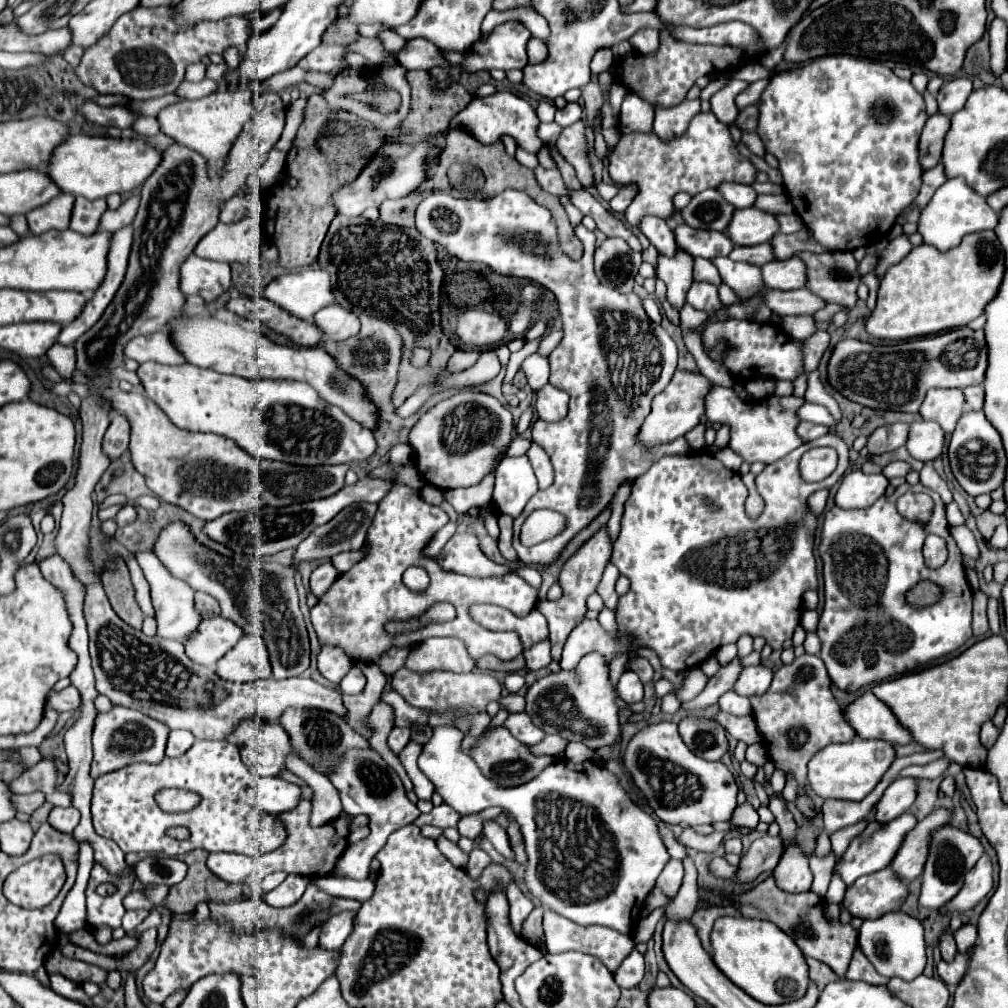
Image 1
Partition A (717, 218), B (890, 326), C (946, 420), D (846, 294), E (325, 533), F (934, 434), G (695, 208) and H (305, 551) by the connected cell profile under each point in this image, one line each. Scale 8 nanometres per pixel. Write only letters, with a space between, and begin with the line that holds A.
A G
B
C
D
E H
F

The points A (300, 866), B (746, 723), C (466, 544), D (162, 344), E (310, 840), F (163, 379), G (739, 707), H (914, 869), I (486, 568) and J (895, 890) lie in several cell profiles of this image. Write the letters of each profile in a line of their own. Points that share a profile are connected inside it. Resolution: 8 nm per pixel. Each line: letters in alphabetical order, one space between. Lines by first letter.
A E
B
C I
D
F
G
H
J

